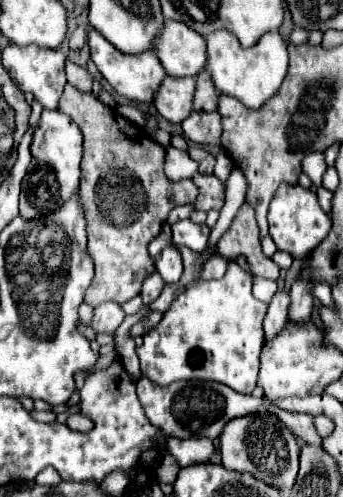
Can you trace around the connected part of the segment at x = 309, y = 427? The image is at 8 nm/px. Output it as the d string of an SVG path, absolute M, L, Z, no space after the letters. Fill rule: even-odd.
M264 397L263 404L266 409L275 414L277 418L287 427L291 428L299 440L320 444L322 438L317 434L314 424L313 416L304 413L292 413L286 410L276 408L268 398Z

